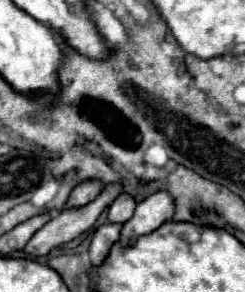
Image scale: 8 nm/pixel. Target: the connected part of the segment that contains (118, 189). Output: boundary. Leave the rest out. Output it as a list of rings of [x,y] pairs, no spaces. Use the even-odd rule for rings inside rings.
[[[108,183],[104,185],[98,199],[90,201],[86,207],[64,207],[56,213],[40,231],[26,245],[26,253],[30,255],[48,255],[50,249],[60,247],[62,243],[72,241],[80,233],[88,231],[98,215],[122,193],[122,183]]]

